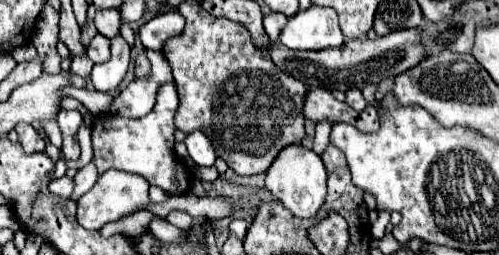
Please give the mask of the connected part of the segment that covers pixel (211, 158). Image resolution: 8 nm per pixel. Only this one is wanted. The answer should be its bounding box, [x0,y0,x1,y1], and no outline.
[186,132,216,166]

